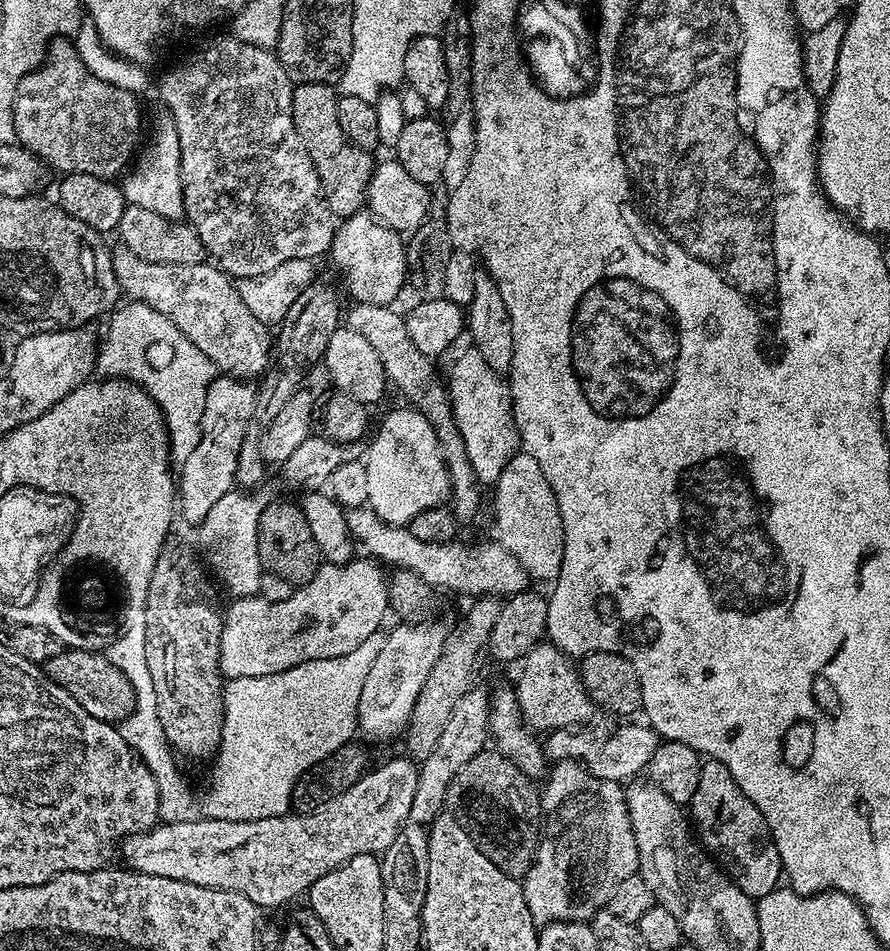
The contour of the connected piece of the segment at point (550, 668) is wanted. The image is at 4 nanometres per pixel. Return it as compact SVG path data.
M541 642L529 650L523 657L523 664L524 669L520 672L520 681L514 684L514 691L525 721L533 729L543 730L584 726L594 713L594 705L580 681L577 665L551 642Z

